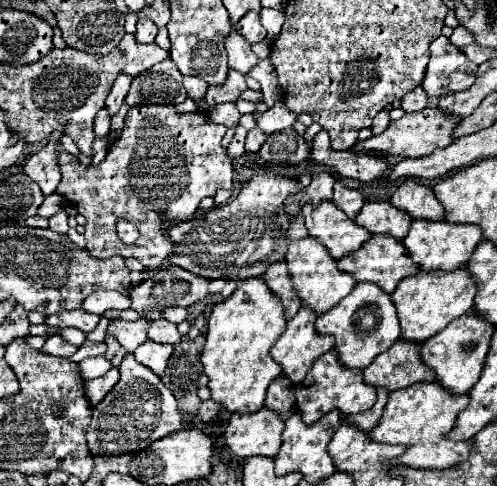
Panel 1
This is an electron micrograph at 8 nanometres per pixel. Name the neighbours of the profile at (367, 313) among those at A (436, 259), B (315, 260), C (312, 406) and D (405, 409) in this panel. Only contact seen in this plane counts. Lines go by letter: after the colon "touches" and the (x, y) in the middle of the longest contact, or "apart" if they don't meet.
A: apart
B: touches (340, 300)
C: touches (343, 363)
D: apart

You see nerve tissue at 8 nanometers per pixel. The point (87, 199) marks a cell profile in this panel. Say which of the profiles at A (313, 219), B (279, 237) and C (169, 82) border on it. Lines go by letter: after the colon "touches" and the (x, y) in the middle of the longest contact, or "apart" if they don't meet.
A: apart
B: touches (169, 237)
C: touches (138, 106)

